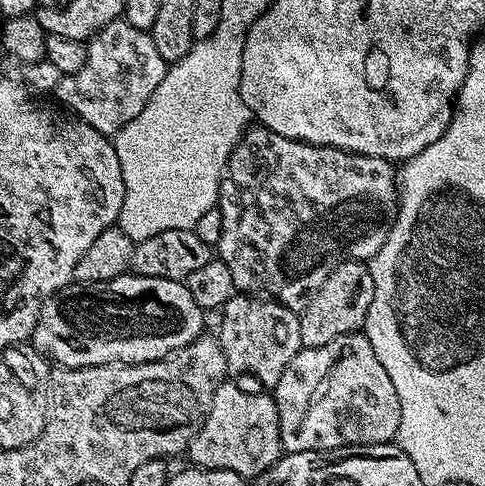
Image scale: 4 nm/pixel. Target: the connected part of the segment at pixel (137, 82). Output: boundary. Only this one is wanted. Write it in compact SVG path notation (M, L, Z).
M122 18L109 22L109 26L105 26L98 34L86 41L86 45L85 66L81 66L81 70L77 70L71 76L61 75L57 66L53 66L45 58L37 64L26 65L22 69L24 72L21 73L21 76L39 94L47 94L43 92L47 92L59 84L60 101L58 100L58 103L60 105L68 104L68 106L63 106L70 109L78 119L93 126L93 130L97 130L102 136L111 138L129 122L133 122L133 118L137 118L137 114L141 114L141 110L145 110L153 90L157 90L157 86L161 86L161 78L165 78L169 61L163 57L161 50L157 50L157 42L153 42L150 32L137 30L137 26L129 26L129 22Z

